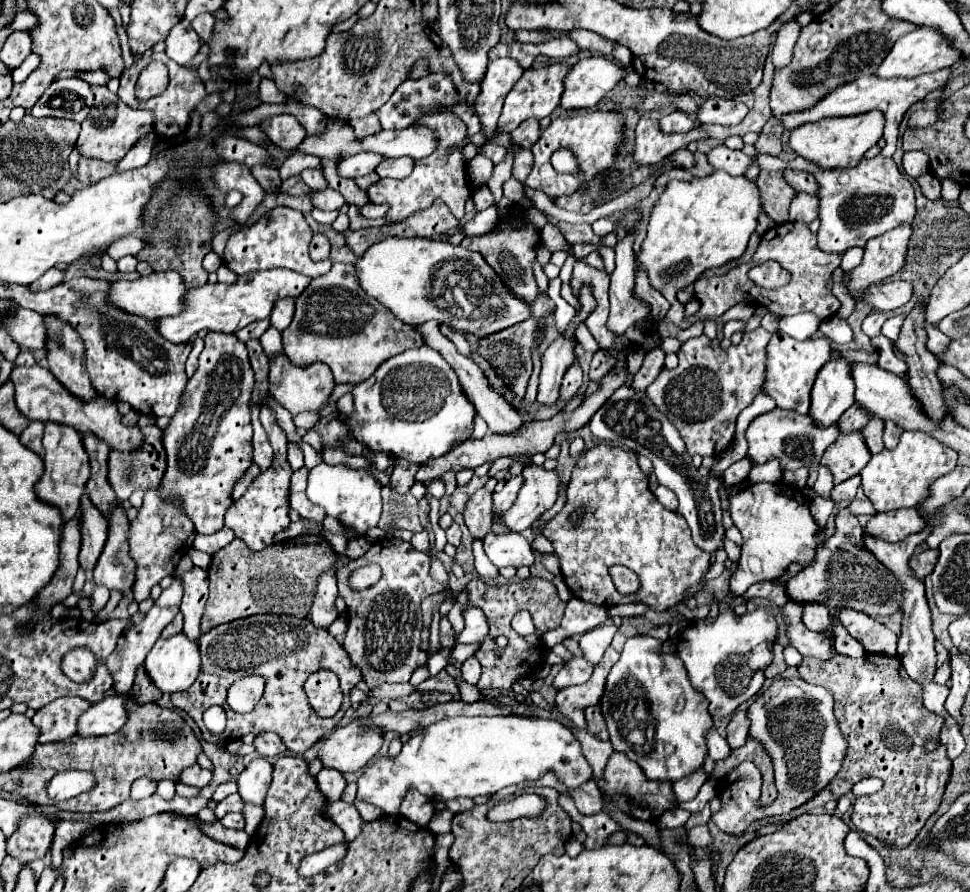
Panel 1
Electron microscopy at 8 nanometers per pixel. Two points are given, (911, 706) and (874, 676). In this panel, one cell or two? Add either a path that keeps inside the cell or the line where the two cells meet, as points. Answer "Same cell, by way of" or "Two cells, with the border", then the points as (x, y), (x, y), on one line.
Same cell, by way of (896, 687)

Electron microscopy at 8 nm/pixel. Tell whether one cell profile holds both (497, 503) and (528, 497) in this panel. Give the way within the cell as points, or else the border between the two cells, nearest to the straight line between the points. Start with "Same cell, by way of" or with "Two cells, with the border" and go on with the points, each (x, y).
Two cells, with the border (499, 518), (501, 514), (504, 514), (516, 502), (520, 487), (523, 483), (523, 477), (521, 475)

